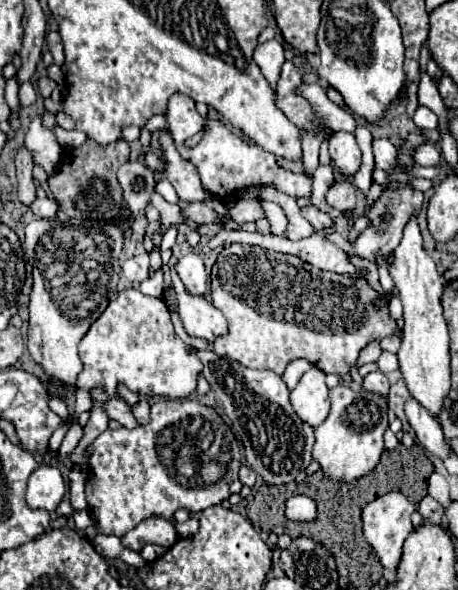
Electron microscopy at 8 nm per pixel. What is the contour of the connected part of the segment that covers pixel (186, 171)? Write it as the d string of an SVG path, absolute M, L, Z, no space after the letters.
M167 129L159 131L159 145L163 151L163 159L165 159L165 167L163 167L163 175L169 179L169 183L175 187L179 199L183 201L203 201L203 199L215 199L211 193L207 193L201 187L199 181L199 173L195 169L193 163L185 161L171 139L171 133Z

